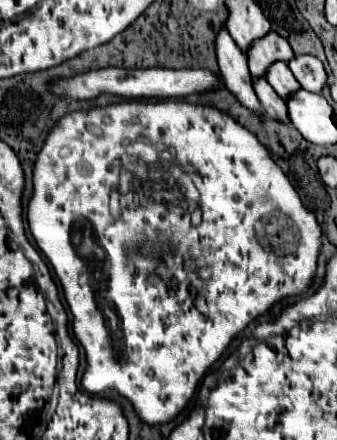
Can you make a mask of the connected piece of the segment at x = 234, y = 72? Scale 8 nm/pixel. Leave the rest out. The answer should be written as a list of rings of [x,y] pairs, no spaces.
[[[222,26],[216,34],[216,58],[220,66],[220,74],[224,78],[224,84],[230,92],[236,94],[236,98],[250,108],[252,112],[260,110],[260,102],[256,100],[256,94],[252,92],[252,76],[248,72],[246,54],[234,44],[228,30]]]

